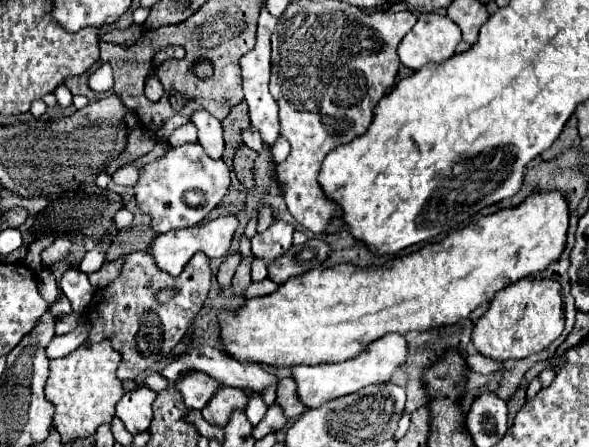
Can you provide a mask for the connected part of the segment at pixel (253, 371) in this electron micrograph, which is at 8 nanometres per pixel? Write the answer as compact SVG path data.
M197 347L197 349L189 349L187 353L183 353L181 357L177 357L175 361L171 361L163 371L159 371L169 383L175 383L175 381L179 381L185 373L193 373L193 371L199 371L199 373L205 373L205 375L209 375L209 377L213 377L213 379L217 379L217 381L221 381L223 385L227 385L227 387L239 387L239 389L245 389L245 387L251 387L253 391L261 391L261 389L265 389L267 385L271 385L271 383L277 383L277 379L273 377L273 375L269 375L269 373L265 373L259 365L243 365L243 363L239 363L239 361L235 361L233 357L227 357L225 353L221 353L219 349L215 349L215 347Z

